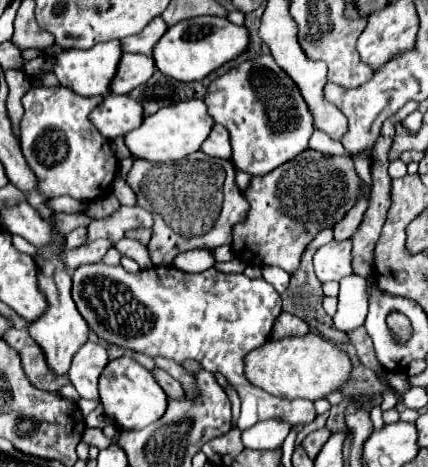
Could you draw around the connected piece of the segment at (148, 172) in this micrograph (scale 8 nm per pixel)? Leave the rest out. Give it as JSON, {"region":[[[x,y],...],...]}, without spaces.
{"region":[[[195,152],[173,164],[153,164],[135,160],[127,174],[127,184],[137,196],[137,206],[153,214],[153,236],[149,256],[155,266],[171,264],[181,252],[193,248],[217,248],[231,244],[231,228],[245,220],[249,202],[235,184],[235,166],[231,160],[211,158]]]}

